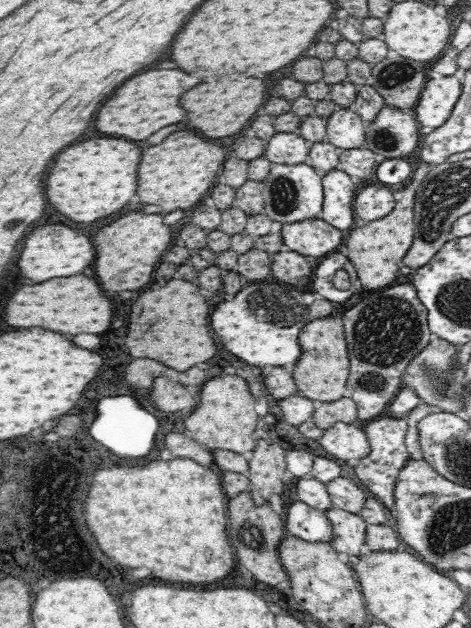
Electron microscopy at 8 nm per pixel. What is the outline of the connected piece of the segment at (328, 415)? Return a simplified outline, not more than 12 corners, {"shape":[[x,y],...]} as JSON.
{"shape":[[347,394],[315,402],[312,421],[321,428],[357,420],[356,402]]}

